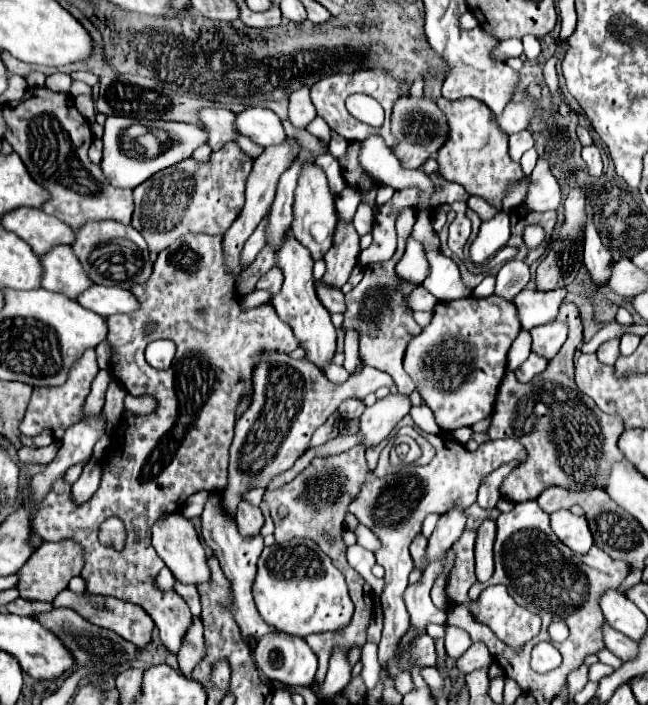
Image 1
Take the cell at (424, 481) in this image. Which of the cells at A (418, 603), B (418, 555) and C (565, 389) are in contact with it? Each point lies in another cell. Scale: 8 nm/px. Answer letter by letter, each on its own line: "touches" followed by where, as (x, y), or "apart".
A: touches (405, 606)
B: touches (409, 549)
C: touches (518, 442)

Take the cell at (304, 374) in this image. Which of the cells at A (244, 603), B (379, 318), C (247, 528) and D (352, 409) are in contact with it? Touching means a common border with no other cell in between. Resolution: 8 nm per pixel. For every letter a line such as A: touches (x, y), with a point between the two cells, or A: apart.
A: touches (223, 508)
B: touches (380, 370)
C: touches (237, 507)
D: touches (348, 398)

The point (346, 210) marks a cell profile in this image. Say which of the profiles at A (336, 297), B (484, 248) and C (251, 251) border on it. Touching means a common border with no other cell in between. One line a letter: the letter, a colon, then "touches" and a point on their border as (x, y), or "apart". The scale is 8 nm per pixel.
A: apart
B: apart
C: apart

